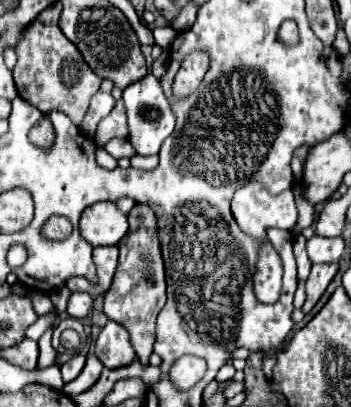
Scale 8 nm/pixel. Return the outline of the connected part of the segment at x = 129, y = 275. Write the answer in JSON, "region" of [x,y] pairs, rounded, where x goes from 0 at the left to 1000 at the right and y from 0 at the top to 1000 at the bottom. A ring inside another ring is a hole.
{"region":[[[387,501],[365,526],[370,560],[336,595],[342,634],[313,713],[296,727],[296,771],[325,791],[348,796],[370,816],[376,850],[405,889],[422,899],[433,850],[444,835],[444,776],[473,747],[473,673],[467,639],[450,595],[450,541],[422,501]]]}

